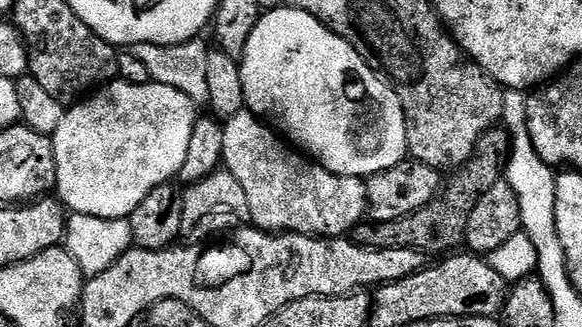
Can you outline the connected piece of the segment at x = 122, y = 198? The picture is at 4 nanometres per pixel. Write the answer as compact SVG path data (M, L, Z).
M114 79L89 97L74 103L51 136L56 162L56 195L72 213L100 219L128 219L144 197L165 182L178 177L197 119L196 103L177 88L149 83L131 84Z

